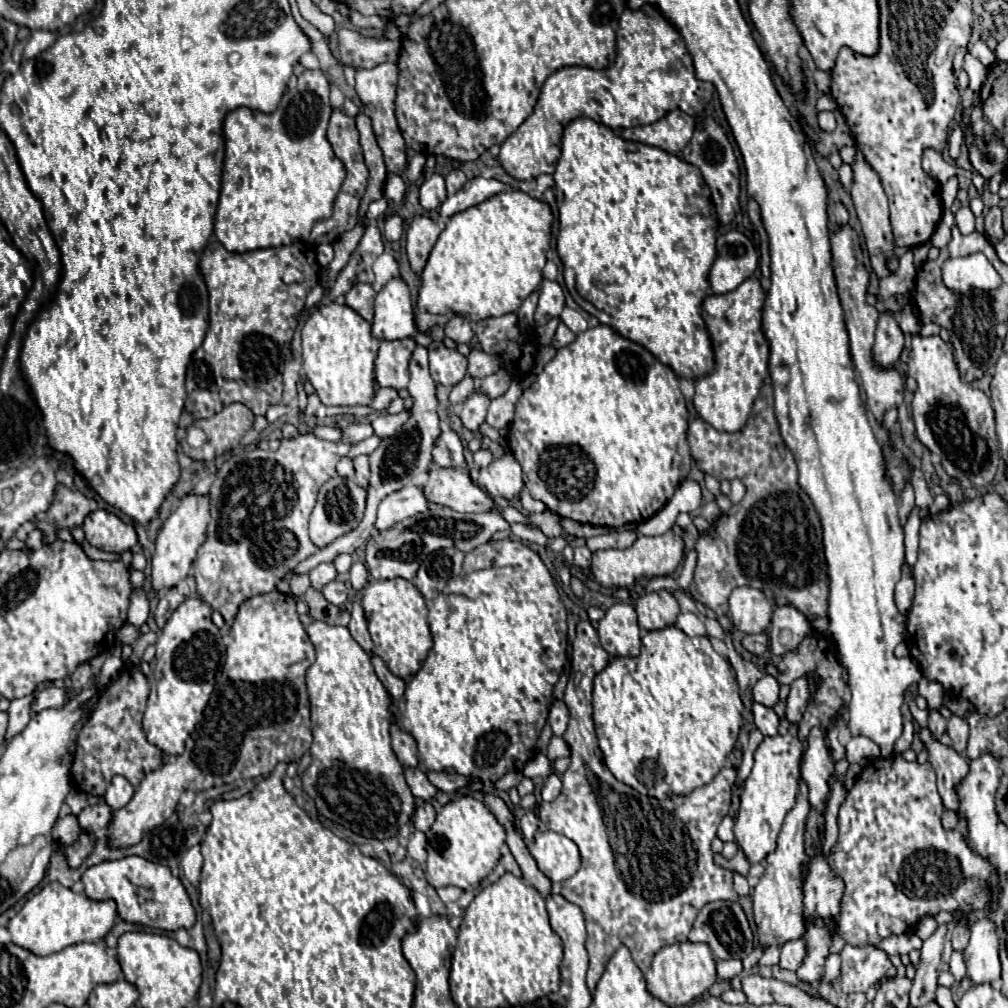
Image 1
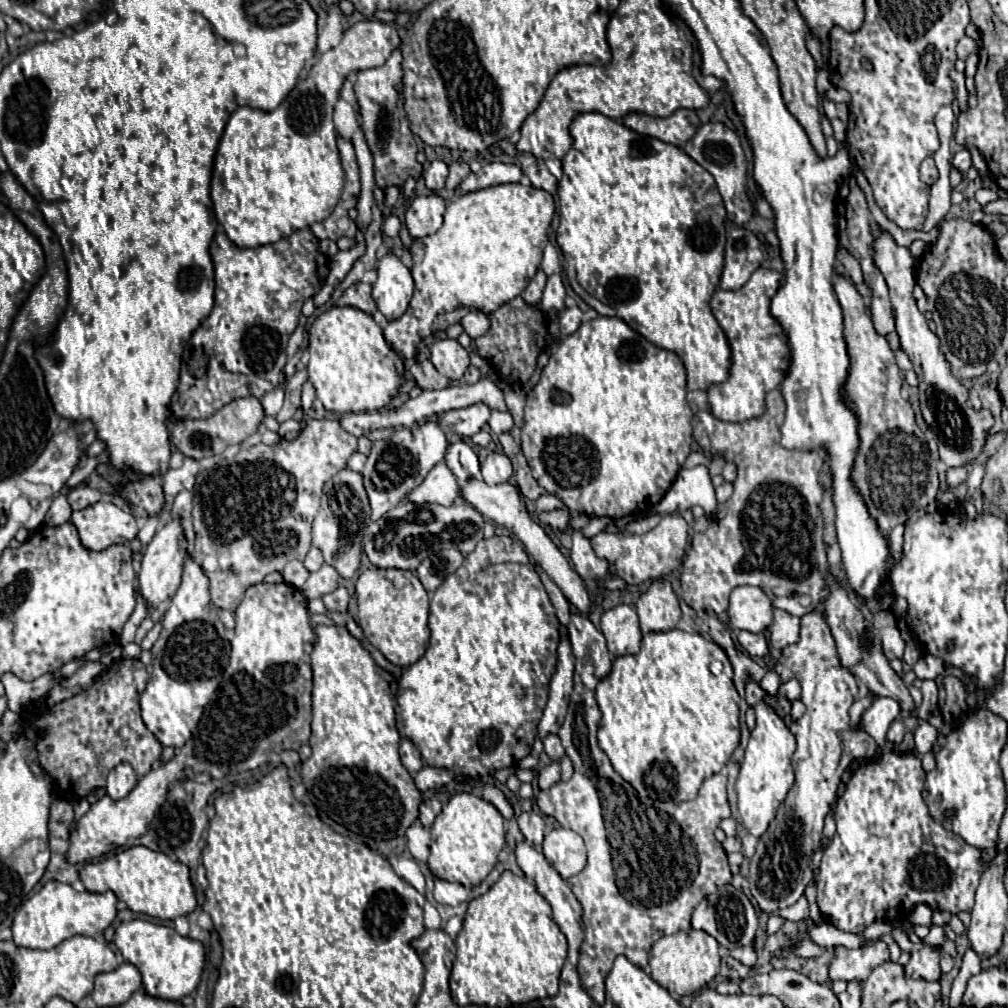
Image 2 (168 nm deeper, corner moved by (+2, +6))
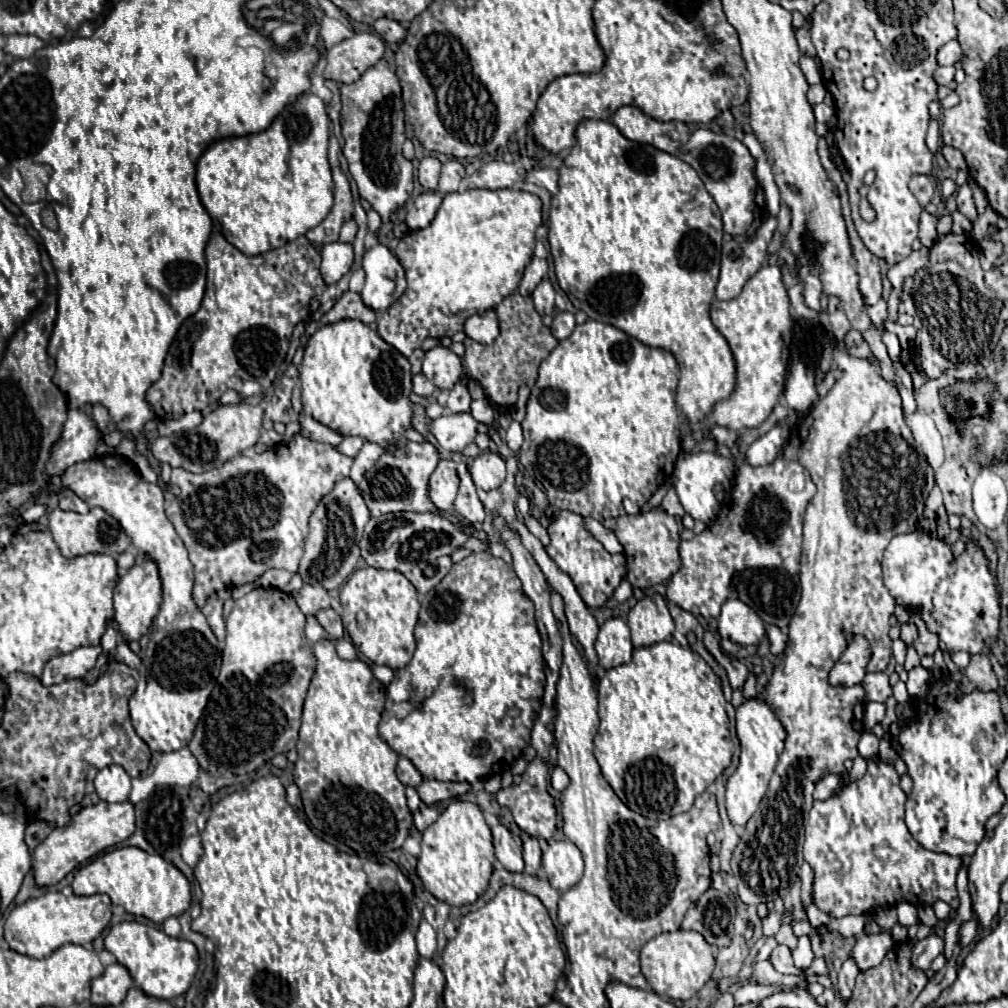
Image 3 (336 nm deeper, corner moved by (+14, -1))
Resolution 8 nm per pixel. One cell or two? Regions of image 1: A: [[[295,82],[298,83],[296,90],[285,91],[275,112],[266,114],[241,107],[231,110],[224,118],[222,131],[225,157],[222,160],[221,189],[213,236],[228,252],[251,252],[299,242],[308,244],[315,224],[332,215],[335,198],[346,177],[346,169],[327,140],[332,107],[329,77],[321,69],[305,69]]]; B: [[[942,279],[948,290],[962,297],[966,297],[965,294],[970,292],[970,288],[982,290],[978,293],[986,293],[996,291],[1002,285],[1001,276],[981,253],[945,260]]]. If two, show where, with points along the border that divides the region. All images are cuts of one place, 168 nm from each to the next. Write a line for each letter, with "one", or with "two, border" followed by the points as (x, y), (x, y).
A: one
B: one

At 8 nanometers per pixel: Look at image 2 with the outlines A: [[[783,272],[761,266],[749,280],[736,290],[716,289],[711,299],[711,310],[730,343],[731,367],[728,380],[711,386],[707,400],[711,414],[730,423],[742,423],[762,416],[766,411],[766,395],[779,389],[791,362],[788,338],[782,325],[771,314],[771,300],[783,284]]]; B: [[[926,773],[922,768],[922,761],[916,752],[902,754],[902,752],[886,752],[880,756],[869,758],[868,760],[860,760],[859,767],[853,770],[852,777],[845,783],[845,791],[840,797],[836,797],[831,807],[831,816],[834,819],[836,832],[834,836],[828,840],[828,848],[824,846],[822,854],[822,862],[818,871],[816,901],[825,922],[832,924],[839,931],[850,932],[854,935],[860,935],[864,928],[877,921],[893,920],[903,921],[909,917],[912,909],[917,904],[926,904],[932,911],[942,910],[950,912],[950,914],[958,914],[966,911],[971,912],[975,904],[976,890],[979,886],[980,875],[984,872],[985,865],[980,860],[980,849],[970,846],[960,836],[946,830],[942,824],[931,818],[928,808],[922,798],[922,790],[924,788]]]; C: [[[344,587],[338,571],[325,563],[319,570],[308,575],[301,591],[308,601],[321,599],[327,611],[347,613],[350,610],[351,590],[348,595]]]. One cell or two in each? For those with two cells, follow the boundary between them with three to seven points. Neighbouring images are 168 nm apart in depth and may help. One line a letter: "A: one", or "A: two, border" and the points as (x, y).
A: one
B: one
C: two, border (342, 582), (337, 588), (320, 598)

